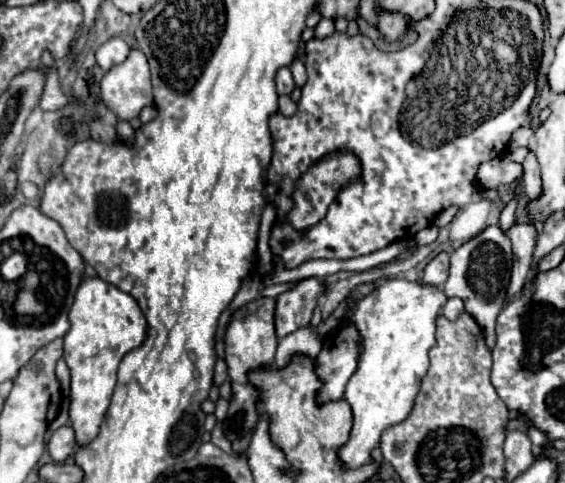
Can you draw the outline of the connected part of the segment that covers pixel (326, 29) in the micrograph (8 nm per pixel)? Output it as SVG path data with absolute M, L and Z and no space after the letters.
M323 18L317 26L315 26L315 38L327 38L335 32L335 26L333 26L333 20L327 20Z

